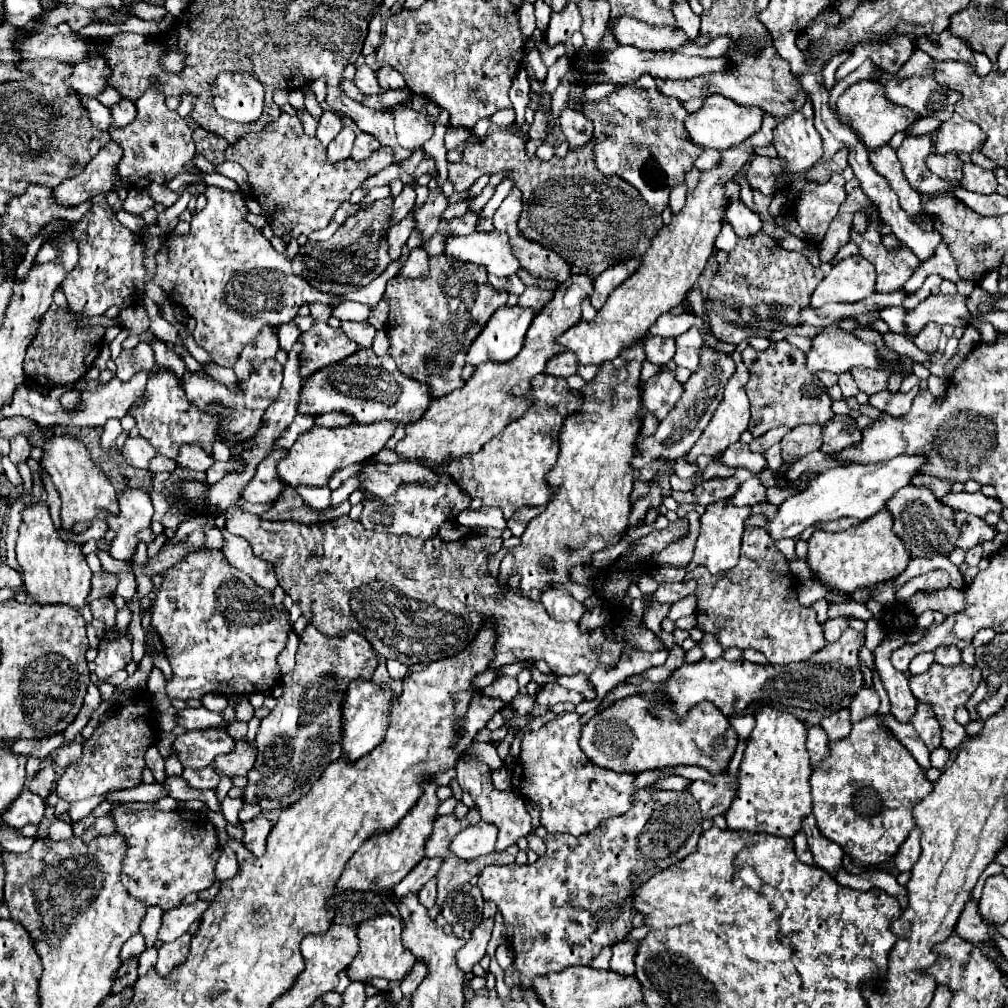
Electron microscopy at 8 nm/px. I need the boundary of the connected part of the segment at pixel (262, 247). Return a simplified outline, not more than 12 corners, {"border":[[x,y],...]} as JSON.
{"border":[[207,186],[153,280],[223,368],[263,326],[335,296]]}

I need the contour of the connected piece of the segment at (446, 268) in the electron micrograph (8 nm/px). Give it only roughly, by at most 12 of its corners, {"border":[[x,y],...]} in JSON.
{"border":[[429,258],[387,282],[389,354],[441,398],[507,302],[487,270]]}

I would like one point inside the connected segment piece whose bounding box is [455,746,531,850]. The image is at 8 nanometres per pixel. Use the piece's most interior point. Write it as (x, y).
(506, 809)

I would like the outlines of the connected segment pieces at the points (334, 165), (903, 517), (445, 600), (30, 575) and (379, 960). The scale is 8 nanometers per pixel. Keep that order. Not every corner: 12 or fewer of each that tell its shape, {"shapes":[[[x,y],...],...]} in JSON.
{"shapes":[[[283,112],[225,150],[249,174],[267,224],[289,244],[325,228],[381,146],[329,162]],[[905,486],[885,506],[911,556],[947,556],[959,530],[929,488]],[[223,516],[327,636],[355,630],[411,666],[455,656],[485,622],[489,668],[599,666],[487,568],[499,538],[445,544]],[[31,504],[15,550],[29,600],[83,608],[91,568]],[[381,914],[357,930],[351,982],[401,982],[415,956],[401,944],[401,920]]]}

